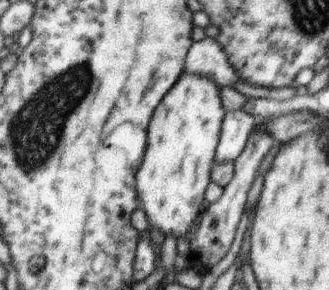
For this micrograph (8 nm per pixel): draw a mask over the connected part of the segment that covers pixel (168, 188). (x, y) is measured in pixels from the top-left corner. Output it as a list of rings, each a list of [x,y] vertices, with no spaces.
[[[182,73],[175,86],[164,94],[161,102],[155,107],[147,132],[147,160],[139,168],[139,196],[143,196],[143,208],[151,224],[164,234],[174,234],[176,240],[187,235],[187,228],[201,210],[205,190],[209,186],[209,172],[212,172],[217,159],[217,142],[221,130],[221,120],[226,116],[221,104],[217,83],[200,74]]]

